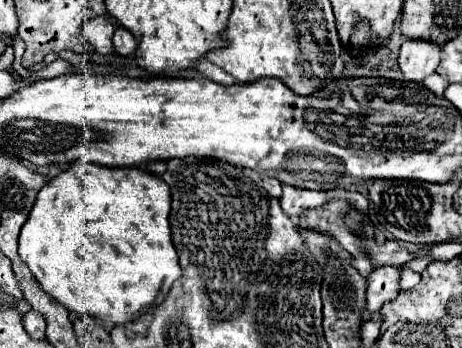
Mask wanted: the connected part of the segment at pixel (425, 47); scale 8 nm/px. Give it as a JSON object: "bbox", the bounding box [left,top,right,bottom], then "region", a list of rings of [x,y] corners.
{"bbox":[398,39,442,85],"region":[[[406,39],[398,55],[398,67],[404,73],[406,81],[420,85],[428,75],[436,73],[436,67],[440,63],[440,49],[442,47],[434,47],[428,41]]]}

